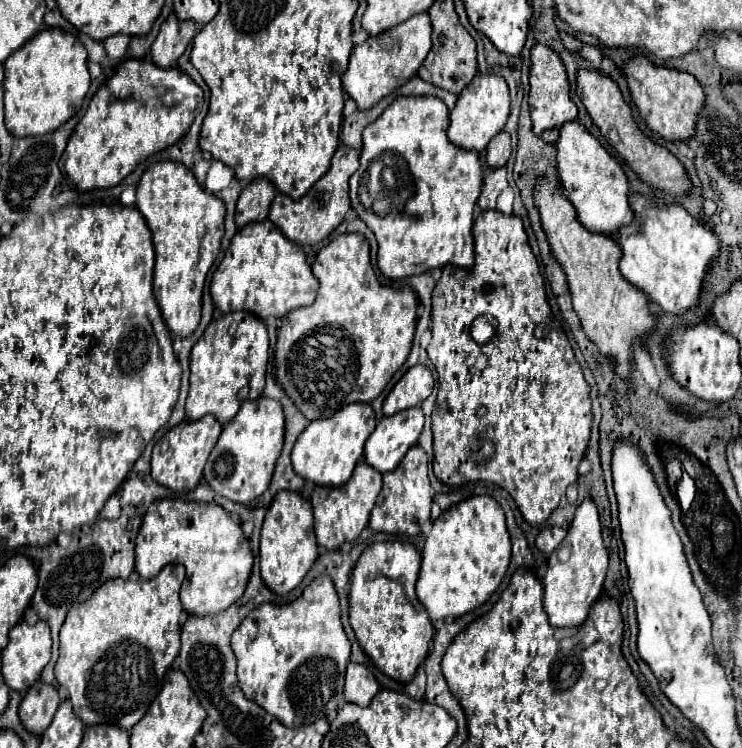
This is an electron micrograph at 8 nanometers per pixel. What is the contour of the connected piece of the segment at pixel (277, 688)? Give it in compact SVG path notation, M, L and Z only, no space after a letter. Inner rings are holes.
M328 575L316 577L292 603L266 603L264 607L256 607L232 635L232 651L238 659L238 685L242 693L288 727L310 725L320 717L338 713L344 705L344 675L350 659L350 641L340 621L338 593Z

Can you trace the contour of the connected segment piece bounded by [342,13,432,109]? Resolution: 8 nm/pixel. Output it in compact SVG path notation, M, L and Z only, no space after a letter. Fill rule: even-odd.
M418 13L416 17L410 17L408 21L392 27L388 33L380 37L368 37L362 45L354 47L350 53L350 65L342 77L342 85L346 93L356 101L358 109L374 107L378 101L382 101L388 93L392 93L400 83L412 79L418 73L418 67L422 65L424 57L428 55L432 41L432 25L428 19L428 13ZM384 35L392 37L392 45L382 43L380 39Z

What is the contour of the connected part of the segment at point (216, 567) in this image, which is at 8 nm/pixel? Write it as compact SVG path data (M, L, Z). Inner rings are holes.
M162 499L162 503L154 503L152 509L148 509L148 515L144 515L142 529L136 537L136 571L140 573L140 579L156 577L160 569L168 563L178 563L186 567L186 579L182 583L180 599L182 607L190 615L214 615L236 603L242 597L250 579L252 561L254 557L248 539L240 529L240 523L232 521L232 517L216 503Z

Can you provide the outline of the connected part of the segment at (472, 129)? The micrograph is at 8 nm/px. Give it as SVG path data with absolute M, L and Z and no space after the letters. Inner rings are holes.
M476 75L468 87L458 95L458 103L450 113L448 139L462 149L482 153L490 139L504 127L510 113L510 95L508 85L498 75Z

